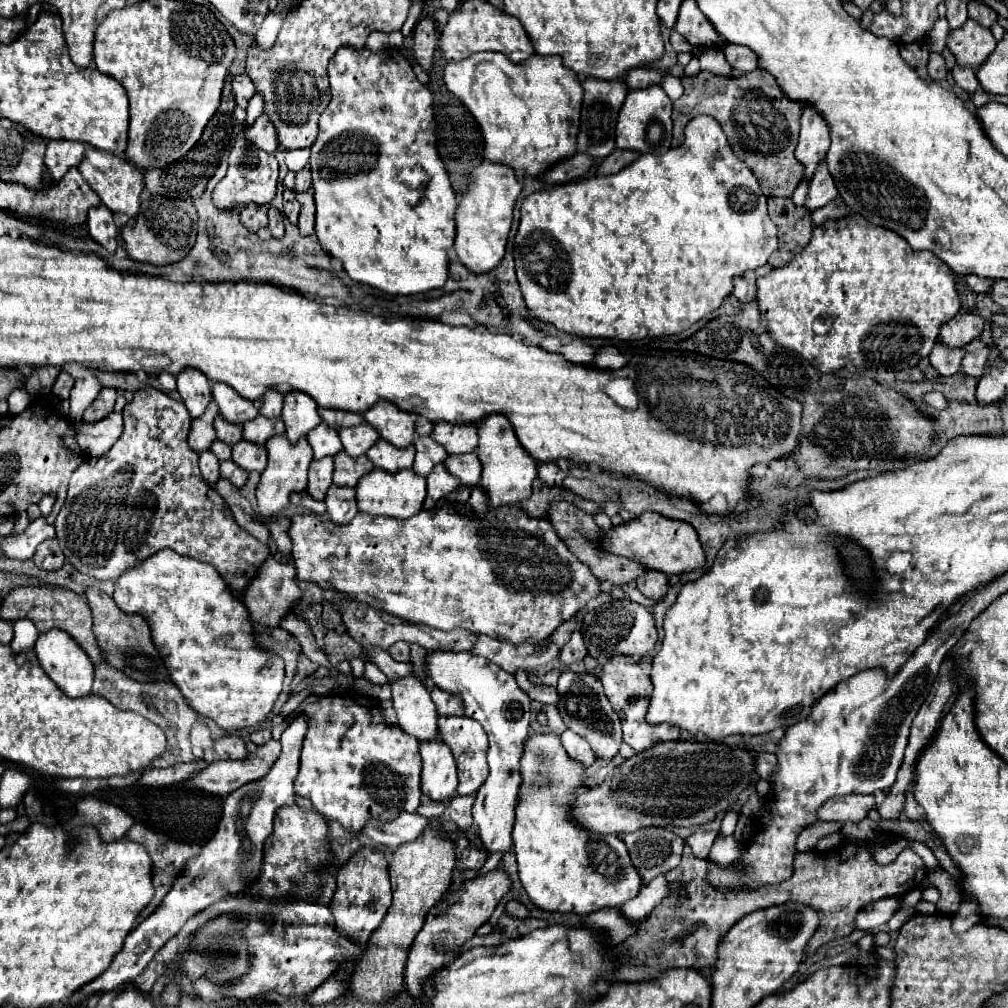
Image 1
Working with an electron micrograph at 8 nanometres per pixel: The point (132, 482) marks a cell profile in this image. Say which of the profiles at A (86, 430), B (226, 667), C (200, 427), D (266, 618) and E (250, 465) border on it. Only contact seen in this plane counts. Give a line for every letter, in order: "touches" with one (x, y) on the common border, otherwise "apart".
A: touches (119, 435)
B: touches (185, 556)
C: touches (187, 441)
D: touches (256, 574)
E: apart

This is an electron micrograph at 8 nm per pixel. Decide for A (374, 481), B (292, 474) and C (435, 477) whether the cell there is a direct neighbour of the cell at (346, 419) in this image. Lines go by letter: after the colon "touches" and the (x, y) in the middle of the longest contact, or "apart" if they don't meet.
A: apart
B: apart
C: apart

